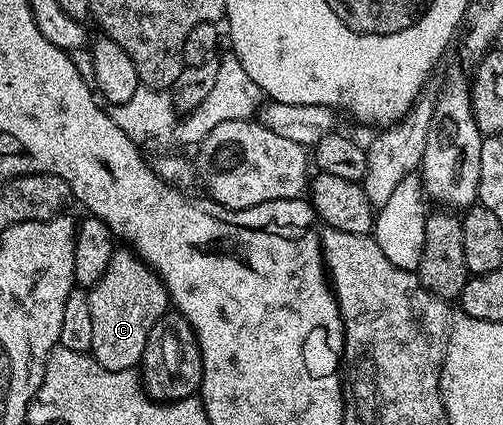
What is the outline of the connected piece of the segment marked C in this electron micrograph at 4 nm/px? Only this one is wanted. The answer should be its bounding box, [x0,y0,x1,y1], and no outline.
[88,248,171,371]

